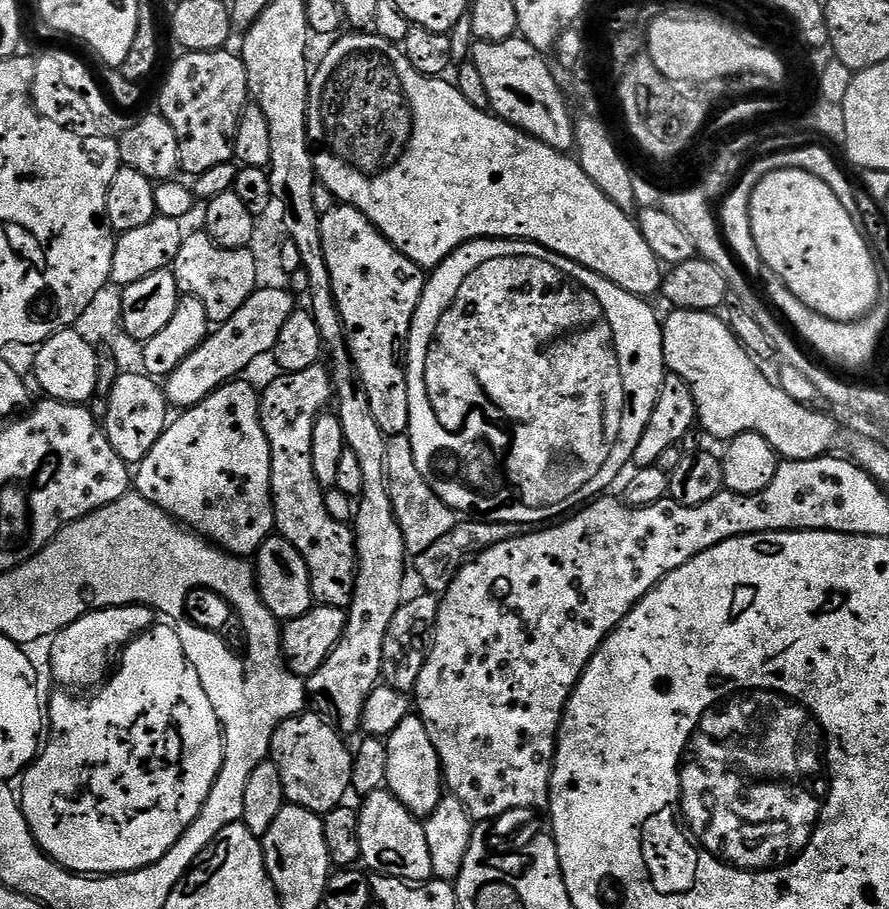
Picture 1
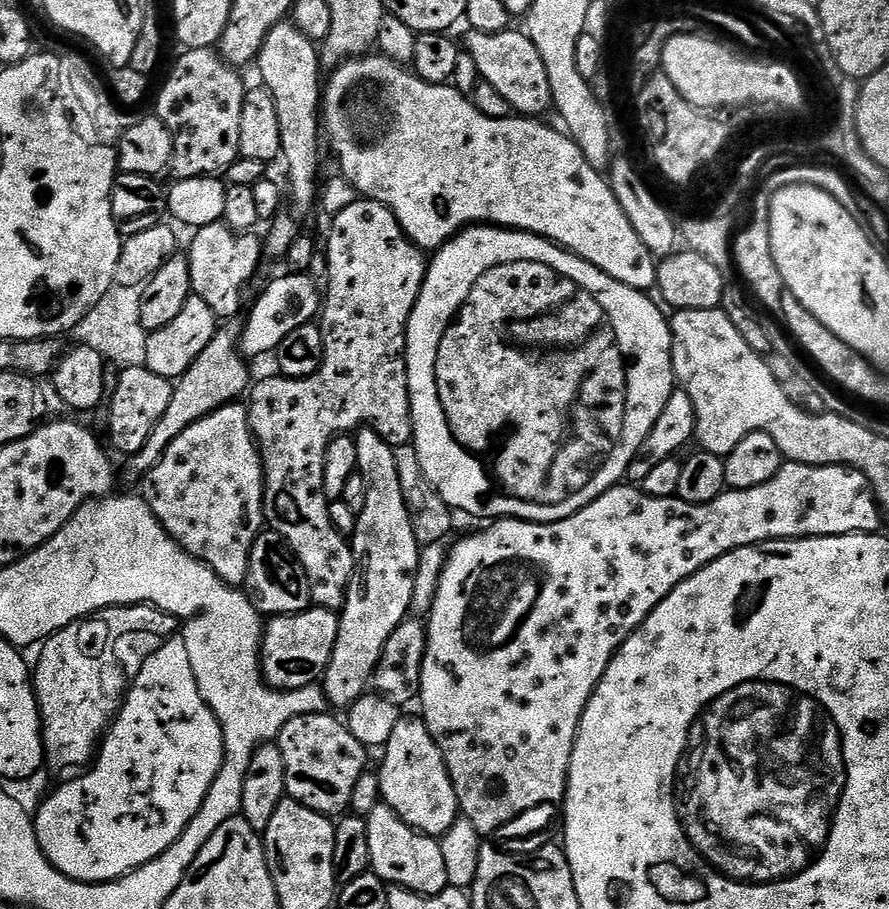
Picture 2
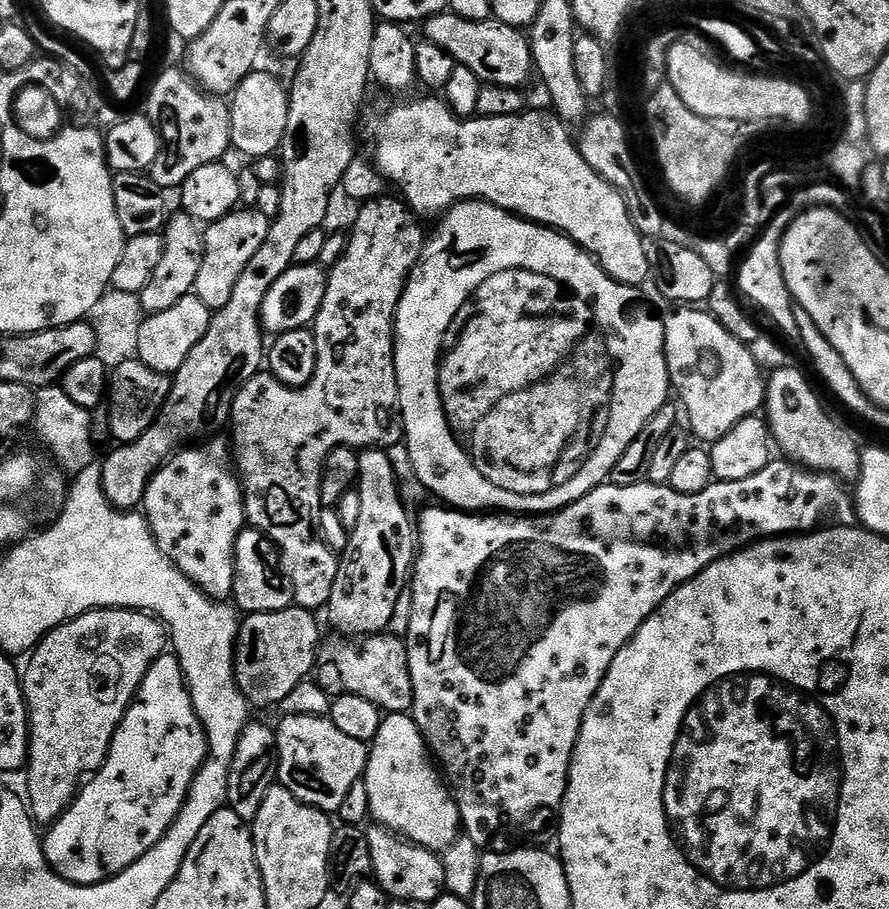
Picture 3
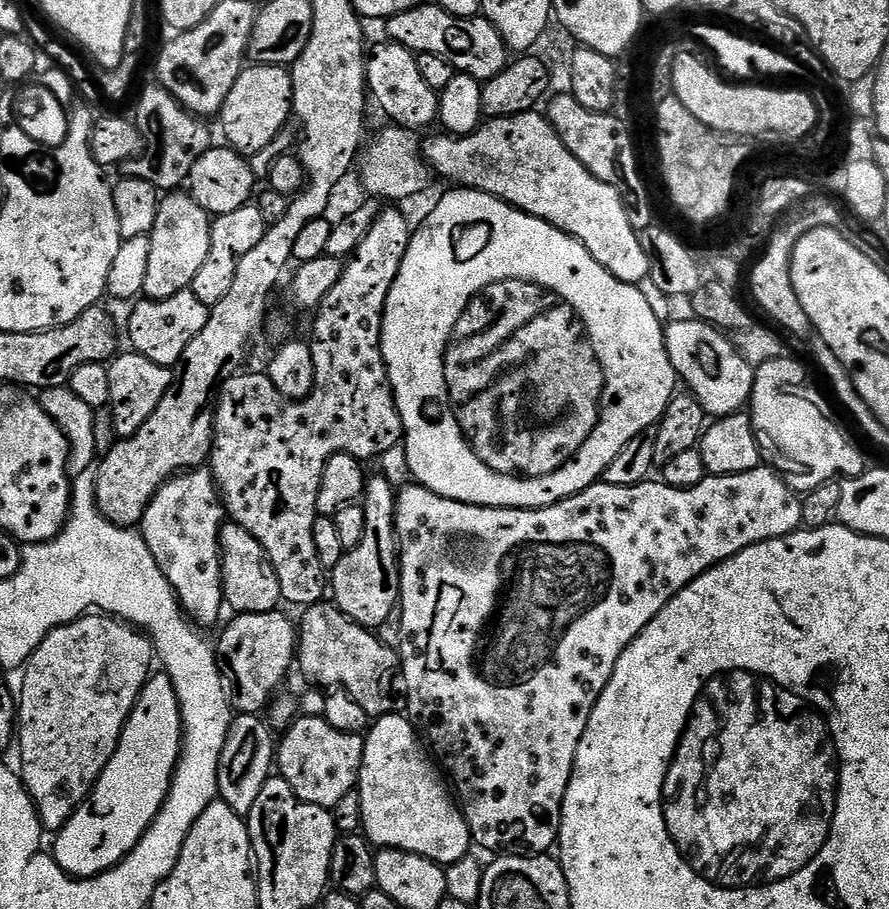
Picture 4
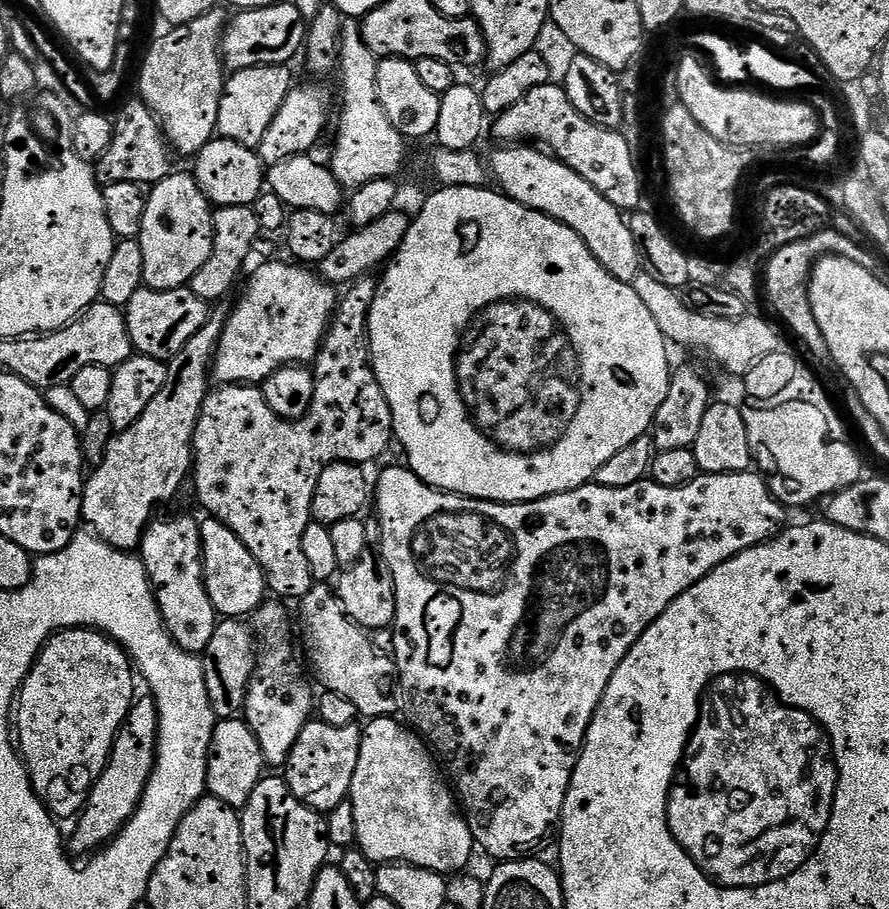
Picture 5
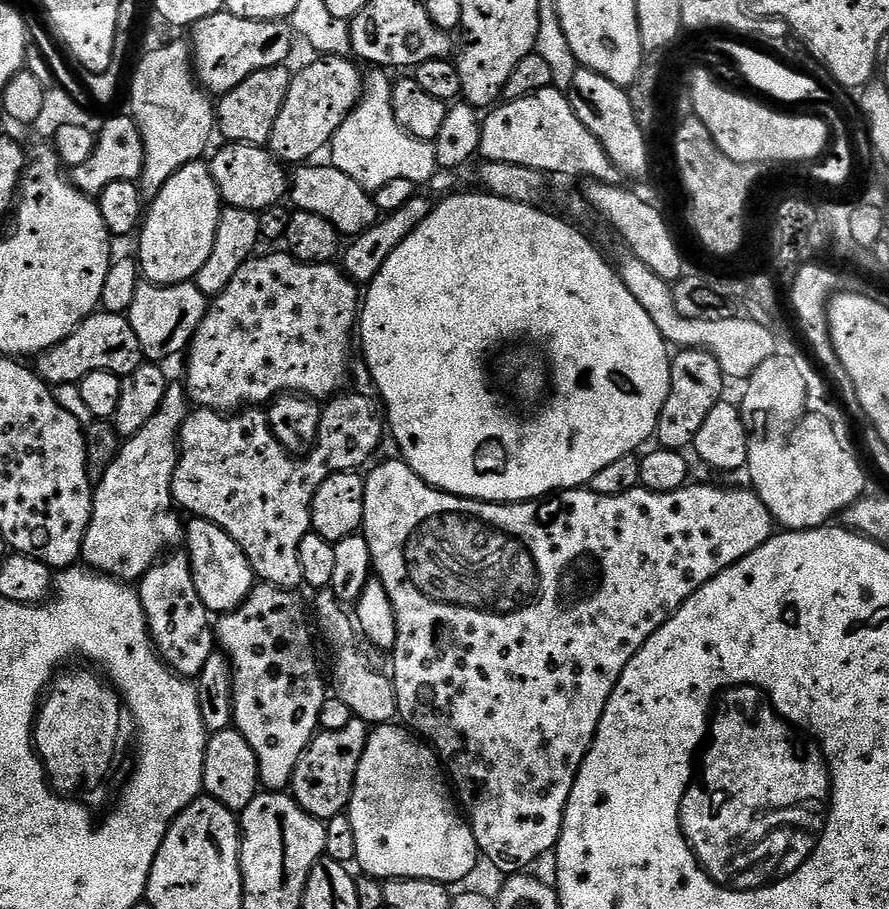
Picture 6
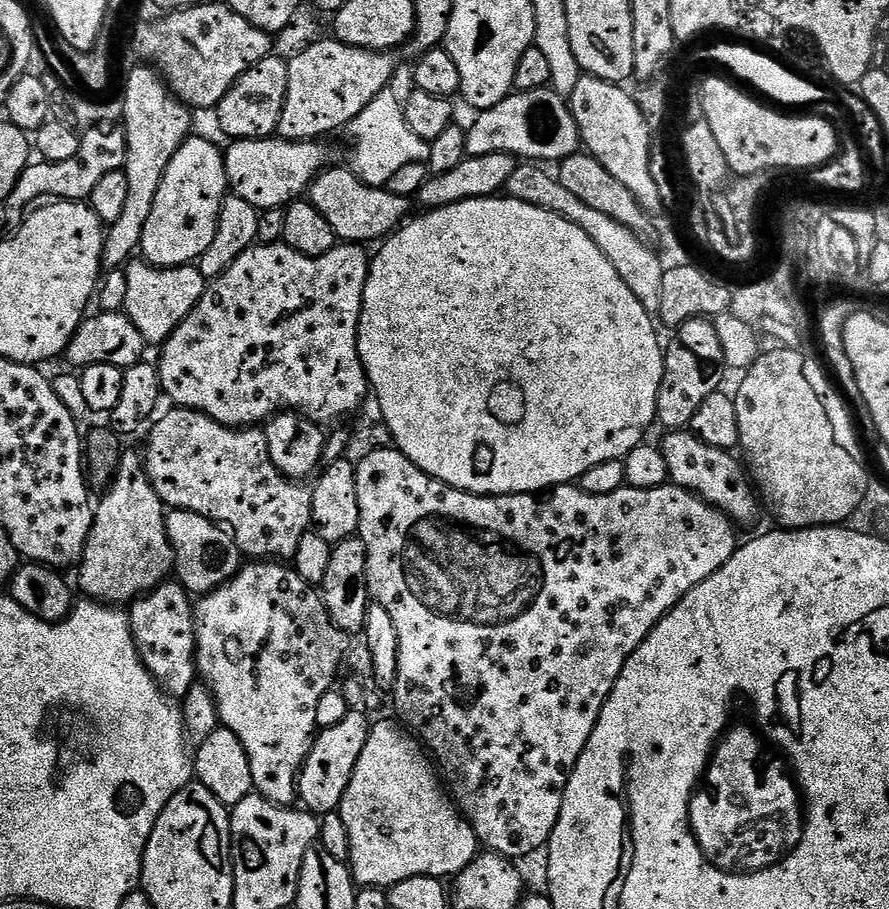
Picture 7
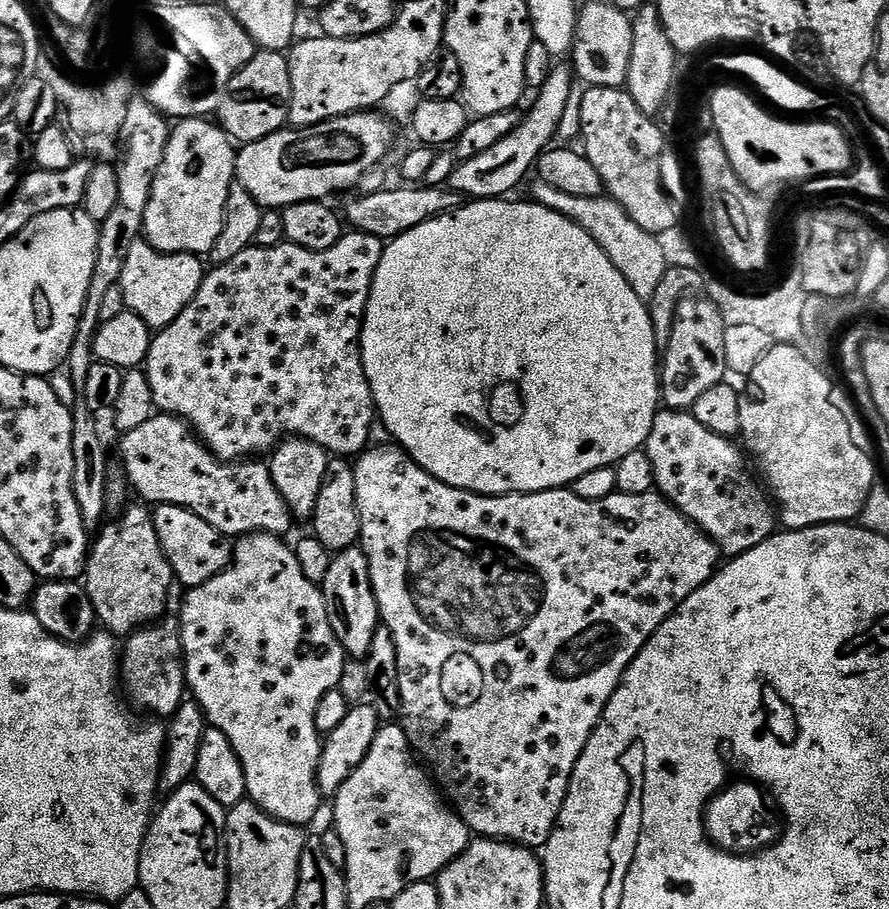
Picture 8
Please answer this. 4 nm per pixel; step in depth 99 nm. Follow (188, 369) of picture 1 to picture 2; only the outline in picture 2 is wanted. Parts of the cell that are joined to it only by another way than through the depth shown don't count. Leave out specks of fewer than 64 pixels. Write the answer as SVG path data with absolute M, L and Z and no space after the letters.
M287 274L272 280L264 288L264 293L252 304L248 312L248 321L242 324L238 345L245 357L264 356L275 353L278 342L286 334L298 330L298 326L311 324L317 319L322 308L322 292L317 281L308 274Z

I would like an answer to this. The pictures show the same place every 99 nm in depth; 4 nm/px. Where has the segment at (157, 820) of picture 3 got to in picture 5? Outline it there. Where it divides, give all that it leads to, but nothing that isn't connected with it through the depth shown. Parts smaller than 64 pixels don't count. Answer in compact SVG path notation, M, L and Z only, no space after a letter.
M150 696L139 697L123 723L112 748L112 755L101 777L92 788L88 802L75 821L76 833L70 836L73 853L92 854L109 844L136 813L144 787L156 764L157 706Z

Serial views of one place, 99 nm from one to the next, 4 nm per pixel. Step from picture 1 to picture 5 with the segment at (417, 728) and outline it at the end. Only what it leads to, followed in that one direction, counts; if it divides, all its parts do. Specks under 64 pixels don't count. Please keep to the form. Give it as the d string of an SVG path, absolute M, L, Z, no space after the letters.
M378 716L363 725L358 766L354 770L350 793L354 822L358 826L356 844L359 851L377 866L413 864L441 874L459 873L467 869L464 867L472 856L472 848L474 849L468 821L458 807L457 797L449 781L442 775L441 769L440 772L436 769L437 761L429 745L407 723L399 724L398 721L390 716Z

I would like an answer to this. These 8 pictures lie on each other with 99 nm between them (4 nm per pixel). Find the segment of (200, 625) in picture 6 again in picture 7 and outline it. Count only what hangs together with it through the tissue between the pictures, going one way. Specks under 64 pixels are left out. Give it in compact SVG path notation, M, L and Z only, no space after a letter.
M179 582L159 584L154 591L132 601L128 621L132 627L140 661L146 666L148 673L169 696L184 697L198 680L196 609L193 597Z

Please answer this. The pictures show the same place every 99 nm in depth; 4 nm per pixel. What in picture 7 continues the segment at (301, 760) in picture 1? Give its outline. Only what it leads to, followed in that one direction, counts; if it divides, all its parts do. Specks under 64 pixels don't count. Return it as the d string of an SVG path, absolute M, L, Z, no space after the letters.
M349 710L346 718L338 722L338 726L323 729L313 739L312 748L300 768L298 781L298 800L307 811L323 814L339 809L342 798L350 786L354 766L358 766L358 758L362 758L362 746L366 746L368 741L370 720L364 715L363 711Z

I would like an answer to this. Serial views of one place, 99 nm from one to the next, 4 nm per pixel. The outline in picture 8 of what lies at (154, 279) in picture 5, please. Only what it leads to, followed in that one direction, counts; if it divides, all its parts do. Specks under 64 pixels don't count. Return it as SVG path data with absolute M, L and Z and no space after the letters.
M208 118L181 120L169 131L166 154L154 178L150 206L146 206L143 235L149 244L160 252L211 253L214 242L218 242L218 234L222 234L230 186L236 180L236 153L232 137L219 123Z

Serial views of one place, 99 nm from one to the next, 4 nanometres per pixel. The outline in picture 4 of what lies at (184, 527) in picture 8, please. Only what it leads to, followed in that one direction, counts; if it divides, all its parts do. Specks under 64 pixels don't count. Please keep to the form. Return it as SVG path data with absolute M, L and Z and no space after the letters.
M231 522L225 523L220 531L220 573L224 583L224 603L233 613L275 612L281 607L278 574L266 554L266 550L242 526Z

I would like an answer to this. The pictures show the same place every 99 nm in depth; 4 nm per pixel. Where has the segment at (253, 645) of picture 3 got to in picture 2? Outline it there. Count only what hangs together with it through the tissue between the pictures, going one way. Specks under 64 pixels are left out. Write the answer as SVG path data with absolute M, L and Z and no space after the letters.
M309 606L304 612L271 617L263 625L260 642L260 674L265 684L281 692L315 685L332 657L340 617L331 608Z

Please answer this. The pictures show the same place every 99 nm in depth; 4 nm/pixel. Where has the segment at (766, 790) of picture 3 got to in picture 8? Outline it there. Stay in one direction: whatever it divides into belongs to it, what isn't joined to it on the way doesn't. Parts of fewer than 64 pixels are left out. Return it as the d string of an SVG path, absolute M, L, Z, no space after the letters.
M729 783L712 797L704 814L704 826L708 839L723 852L751 854L776 843L780 839L782 828L778 823L777 813L770 807L765 793L755 783L740 783L744 784Z

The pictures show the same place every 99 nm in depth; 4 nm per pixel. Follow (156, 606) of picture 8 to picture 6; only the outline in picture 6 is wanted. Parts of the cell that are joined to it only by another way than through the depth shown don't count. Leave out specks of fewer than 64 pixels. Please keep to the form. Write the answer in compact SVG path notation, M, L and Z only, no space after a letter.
M169 383L162 398L162 406L138 430L138 434L127 437L121 443L120 450L92 493L92 517L90 526L84 535L82 560L85 565L103 570L125 582L139 581L141 576L152 569L156 561L169 550L177 547L176 539L182 536L182 520L172 513L172 474L176 469L176 459L180 456L180 425L184 423L190 411L190 397L183 383Z

